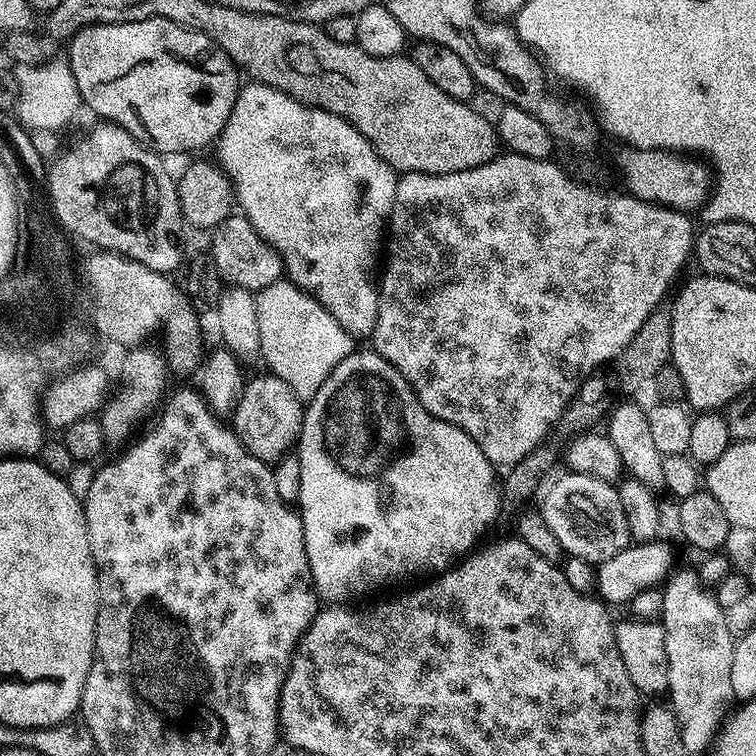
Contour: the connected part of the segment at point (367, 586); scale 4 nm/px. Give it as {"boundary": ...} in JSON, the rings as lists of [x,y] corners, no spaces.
{"boundary":[[[353,350],[345,360],[338,362],[330,378],[322,382],[318,394],[314,394],[314,398],[307,401],[298,441],[298,455],[302,466],[302,490],[298,511],[304,523],[306,558],[310,562],[310,574],[317,597],[332,606],[352,602],[348,600],[354,599],[355,596],[364,596],[367,592],[376,592],[379,588],[386,587],[391,580],[408,580],[411,576],[428,578],[433,574],[443,573],[453,567],[457,558],[471,553],[481,543],[480,535],[492,523],[497,523],[500,514],[502,484],[498,478],[496,481],[497,469],[486,458],[486,454],[482,454],[480,447],[458,426],[439,420],[437,416],[425,410],[406,378],[402,378],[402,374],[398,374],[398,370],[390,366],[386,358],[379,356],[375,350],[367,351]]]}

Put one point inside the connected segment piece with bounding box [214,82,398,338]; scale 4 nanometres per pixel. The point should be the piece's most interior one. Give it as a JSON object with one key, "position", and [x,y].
{"position":[313,187]}

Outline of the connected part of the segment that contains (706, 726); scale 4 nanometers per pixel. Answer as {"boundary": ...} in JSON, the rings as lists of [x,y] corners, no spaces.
{"boundary":[[[675,571],[662,588],[664,601],[659,619],[666,630],[666,662],[670,670],[667,699],[682,734],[682,746],[690,754],[707,753],[717,742],[726,717],[733,711],[734,697],[730,686],[730,669],[734,663],[736,640],[726,628],[725,609],[720,608],[715,595],[700,582],[695,571]]]}

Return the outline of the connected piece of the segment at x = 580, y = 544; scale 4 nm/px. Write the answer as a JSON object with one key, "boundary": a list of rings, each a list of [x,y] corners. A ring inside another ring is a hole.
{"boundary":[[[571,470],[565,473],[549,486],[544,496],[544,521],[550,530],[554,530],[554,538],[558,538],[568,556],[577,556],[599,566],[606,558],[614,558],[618,550],[630,543],[620,493],[604,480]]]}

